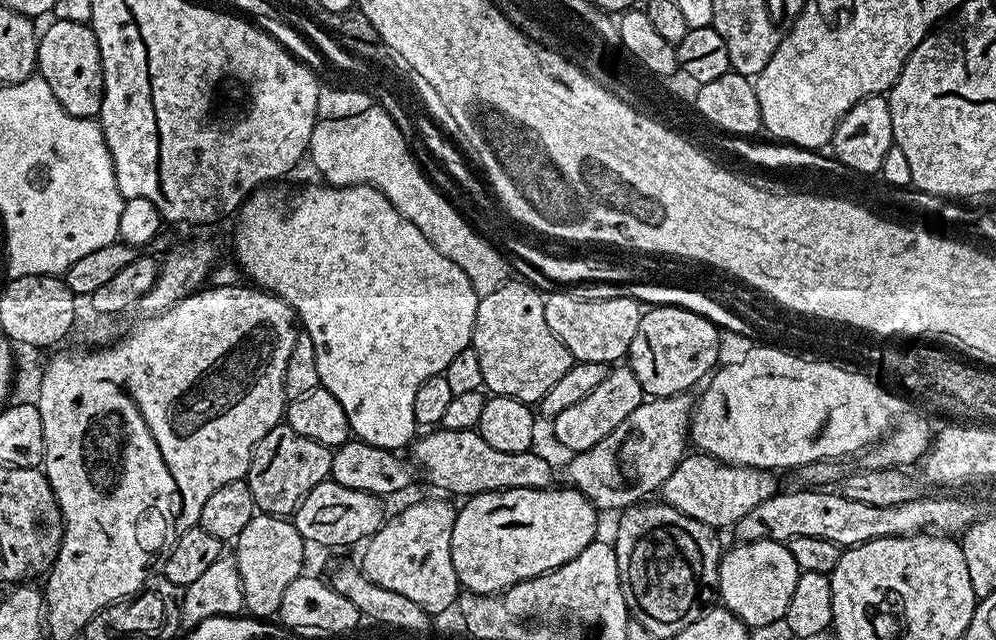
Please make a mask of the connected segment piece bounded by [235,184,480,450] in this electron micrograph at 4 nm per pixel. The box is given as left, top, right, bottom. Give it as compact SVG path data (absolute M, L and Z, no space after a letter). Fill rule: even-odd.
M355 184L345 188L323 187L302 189L293 198L289 208L278 197L271 196L268 190L253 192L247 201L240 205L235 217L236 260L240 263L241 270L252 279L249 281L255 287L287 300L288 305L296 310L296 318L302 325L303 335L308 336L310 342L314 342L314 354L318 354L320 387L328 388L330 394L334 394L338 402L344 404L346 418L352 422L352 436L357 440L366 441L370 446L383 446L389 450L400 449L398 446L407 449L418 432L414 418L416 388L422 386L426 378L444 373L446 366L454 362L454 354L462 354L462 350L470 347L480 297L476 295L474 286L470 286L470 278L466 278L466 274L462 274L462 270L458 270L458 266L454 266L450 258L434 252L432 243L424 237L422 230L418 230L414 222L405 220L402 213L385 196L379 195L376 189L368 184Z

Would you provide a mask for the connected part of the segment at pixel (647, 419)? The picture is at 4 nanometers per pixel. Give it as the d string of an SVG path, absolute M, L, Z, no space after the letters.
M688 394L645 399L604 443L590 452L578 452L571 457L568 464L571 485L600 512L621 512L645 501L652 492L659 491L670 474L674 474L689 451L693 411L694 400Z

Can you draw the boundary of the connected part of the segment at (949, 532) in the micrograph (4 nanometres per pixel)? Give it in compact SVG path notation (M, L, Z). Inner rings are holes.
M780 490L766 498L766 502L758 502L746 518L735 524L735 539L749 544L755 540L826 538L841 546L851 546L891 536L935 534L956 538L976 523L978 513L970 501L952 496L956 494L944 495L948 496L922 494L910 502L898 502L898 506L870 506L866 502L853 502L836 490Z

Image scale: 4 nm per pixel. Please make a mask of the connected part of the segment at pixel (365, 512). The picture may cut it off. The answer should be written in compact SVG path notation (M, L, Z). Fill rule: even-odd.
M329 478L314 486L314 490L302 498L294 513L294 523L298 534L302 534L309 545L321 544L324 548L348 548L351 544L360 546L384 525L384 504L381 497L366 490L350 490L350 486L342 486Z

